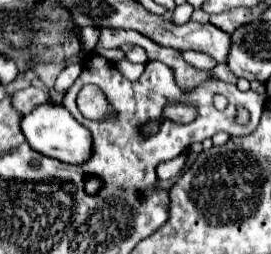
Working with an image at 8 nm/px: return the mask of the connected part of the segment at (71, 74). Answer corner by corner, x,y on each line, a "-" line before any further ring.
80,63
68,65
68,67
58,75
56,85
54,85
54,91
56,91
56,93
60,93
60,95
64,95
64,93
66,93
66,89
70,89
70,85
78,79
80,71
82,71
82,65
80,65

